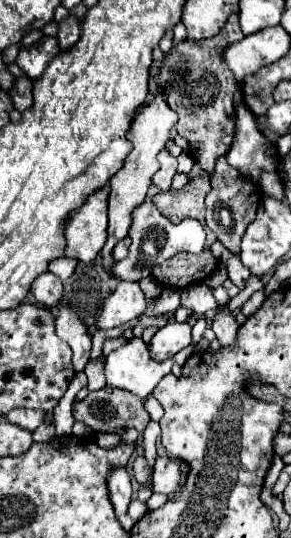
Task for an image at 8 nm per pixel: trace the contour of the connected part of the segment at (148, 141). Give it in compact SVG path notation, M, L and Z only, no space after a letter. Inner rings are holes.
M161 91L155 95L155 99L149 105L139 109L137 117L131 123L131 129L129 129L127 137L129 137L133 149L125 157L123 167L109 179L109 229L107 229L109 237L107 237L107 243L105 243L103 251L101 251L103 267L107 271L115 263L113 257L111 257L111 249L117 245L117 241L127 237L127 231L129 231L129 225L131 225L131 211L145 201L147 189L151 185L151 177L159 169L157 155L159 155L161 149L165 149L165 145L169 141L169 131L171 131L171 127L175 123L177 123L177 113L167 105L167 97Z

